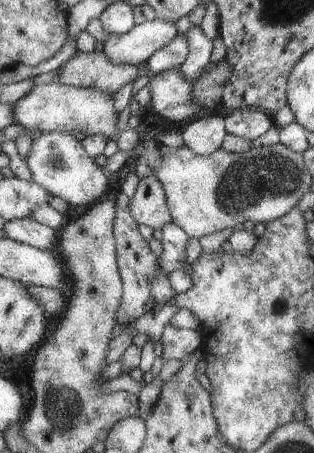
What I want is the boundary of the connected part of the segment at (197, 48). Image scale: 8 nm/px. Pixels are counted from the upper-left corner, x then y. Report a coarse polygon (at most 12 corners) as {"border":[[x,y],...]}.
{"border":[[192,26],[190,55],[179,69],[197,84],[211,62],[213,43],[202,26]]}

